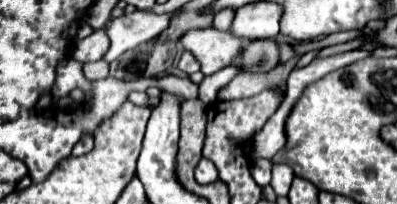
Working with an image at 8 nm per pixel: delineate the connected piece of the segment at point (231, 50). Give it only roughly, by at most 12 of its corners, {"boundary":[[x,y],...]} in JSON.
{"boundary":[[213,26],[179,42],[213,74],[241,54],[243,40]]}

